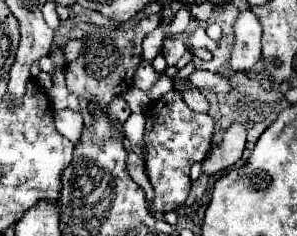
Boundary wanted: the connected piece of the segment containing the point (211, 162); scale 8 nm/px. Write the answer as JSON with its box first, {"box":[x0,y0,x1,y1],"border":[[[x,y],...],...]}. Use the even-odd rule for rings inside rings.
{"box":[203,124,245,174],"border":[[[231,124],[225,130],[223,140],[211,148],[207,158],[203,160],[203,174],[217,174],[229,166],[233,166],[245,150],[245,128],[241,124]]]}

